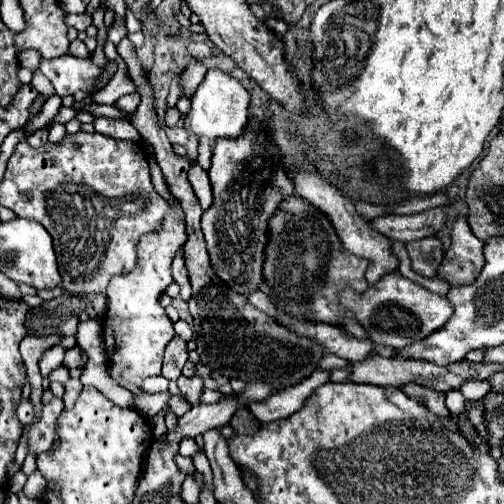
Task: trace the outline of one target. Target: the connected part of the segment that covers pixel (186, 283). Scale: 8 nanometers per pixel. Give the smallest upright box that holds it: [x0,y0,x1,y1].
[172,252,192,300]

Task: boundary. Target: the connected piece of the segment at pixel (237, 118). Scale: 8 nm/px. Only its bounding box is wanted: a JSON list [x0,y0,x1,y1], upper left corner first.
[184,70,250,140]

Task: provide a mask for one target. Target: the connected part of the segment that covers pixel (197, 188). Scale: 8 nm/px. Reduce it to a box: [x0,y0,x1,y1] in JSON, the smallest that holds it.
[188,162,214,210]

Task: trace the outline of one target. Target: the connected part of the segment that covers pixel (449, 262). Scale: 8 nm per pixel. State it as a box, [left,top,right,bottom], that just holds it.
[436,218,484,286]

